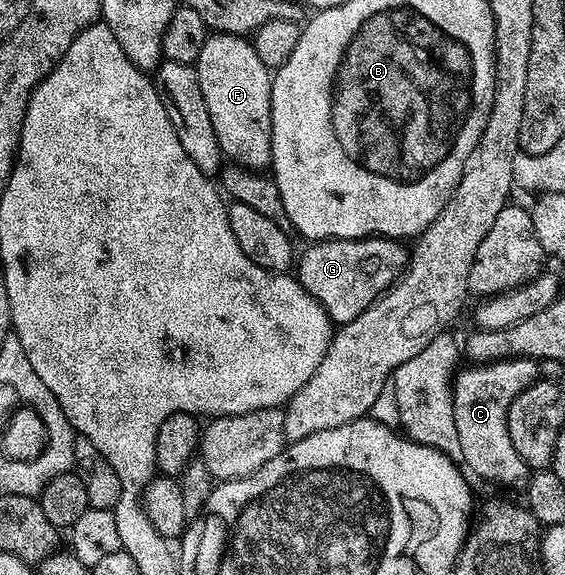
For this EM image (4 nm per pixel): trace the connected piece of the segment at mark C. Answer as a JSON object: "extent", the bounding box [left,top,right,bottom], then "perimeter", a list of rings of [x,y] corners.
{"extent":[452,356,541,489],"perimeter":[[[514,356],[506,360],[476,362],[468,367],[472,368],[461,367],[452,381],[454,426],[458,430],[460,443],[459,459],[464,460],[463,467],[469,473],[472,471],[492,484],[523,489],[528,483],[530,470],[526,462],[518,458],[514,442],[510,442],[508,411],[510,402],[514,402],[522,390],[536,383],[541,375],[541,365],[529,357]]]}

